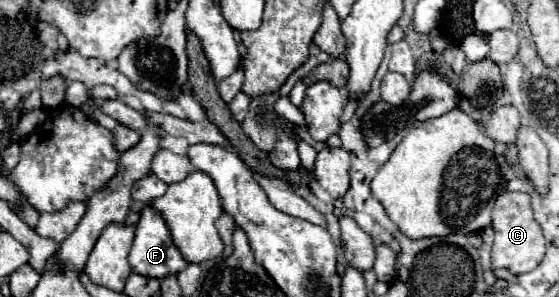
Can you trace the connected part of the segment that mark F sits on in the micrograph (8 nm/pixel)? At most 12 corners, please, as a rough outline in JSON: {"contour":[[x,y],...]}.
{"contour":[[139,211],[129,263],[145,277],[187,265],[163,215]]}

